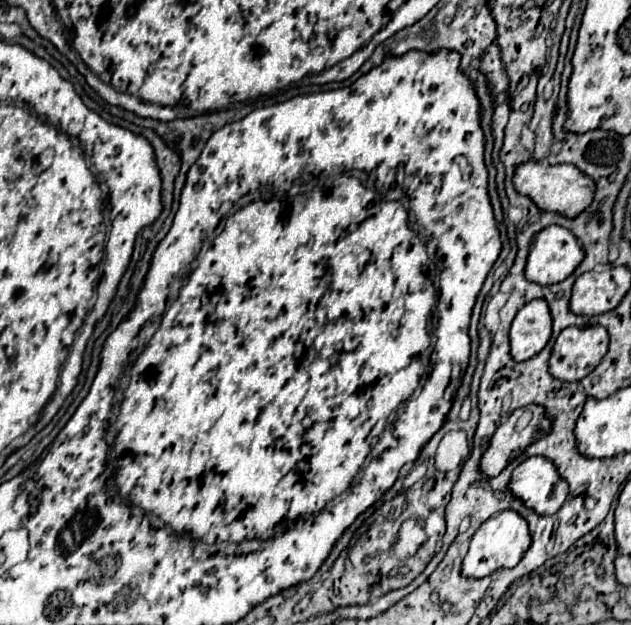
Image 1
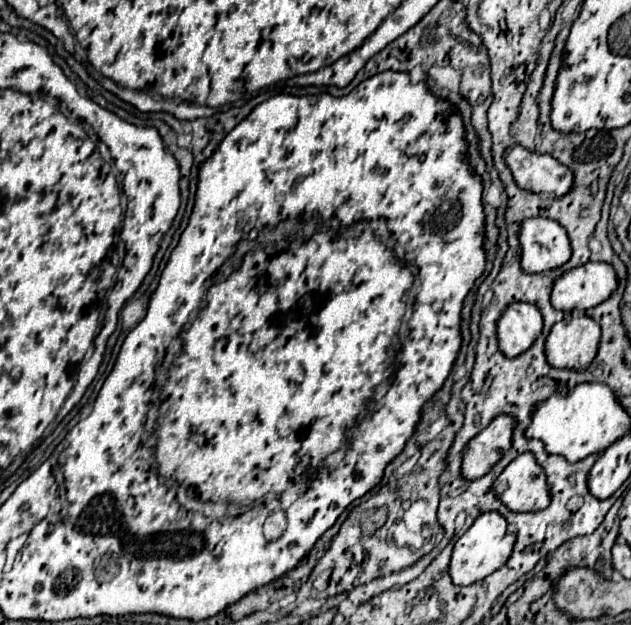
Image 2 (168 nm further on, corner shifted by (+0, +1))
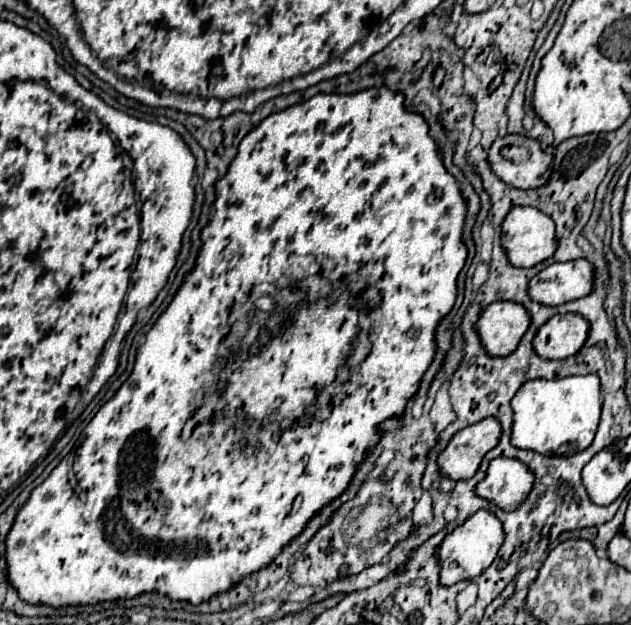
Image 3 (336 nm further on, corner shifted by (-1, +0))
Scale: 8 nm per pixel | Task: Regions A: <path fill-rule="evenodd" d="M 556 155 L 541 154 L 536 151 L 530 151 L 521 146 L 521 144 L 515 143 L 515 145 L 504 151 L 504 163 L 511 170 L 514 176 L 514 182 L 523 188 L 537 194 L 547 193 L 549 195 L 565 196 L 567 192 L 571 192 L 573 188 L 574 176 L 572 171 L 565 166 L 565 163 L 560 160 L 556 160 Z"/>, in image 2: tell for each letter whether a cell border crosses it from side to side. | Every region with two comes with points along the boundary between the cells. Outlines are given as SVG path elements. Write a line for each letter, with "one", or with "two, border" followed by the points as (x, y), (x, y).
A: one

